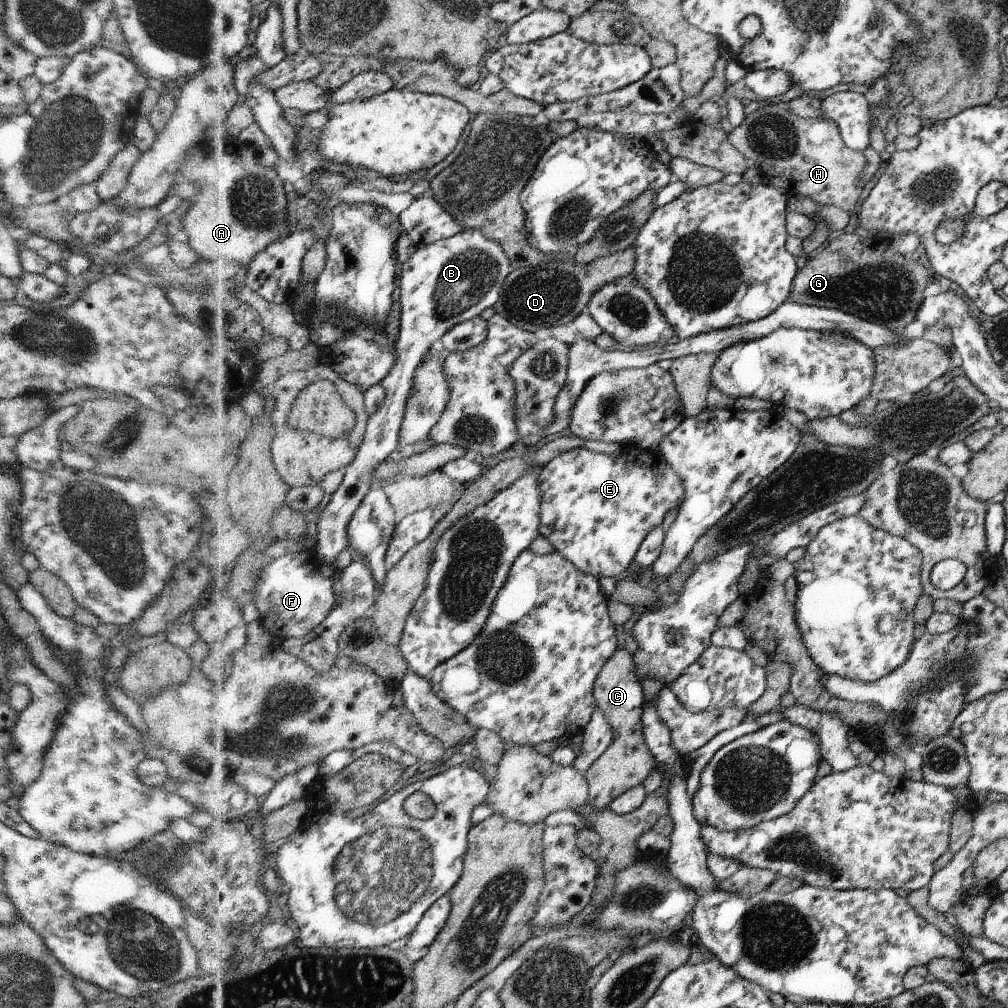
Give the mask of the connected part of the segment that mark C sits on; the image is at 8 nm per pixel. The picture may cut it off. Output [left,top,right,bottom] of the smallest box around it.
[585,649,657,811]

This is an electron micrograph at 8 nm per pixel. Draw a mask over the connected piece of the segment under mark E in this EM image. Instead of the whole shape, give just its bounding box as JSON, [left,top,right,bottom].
[540,446,685,579]

